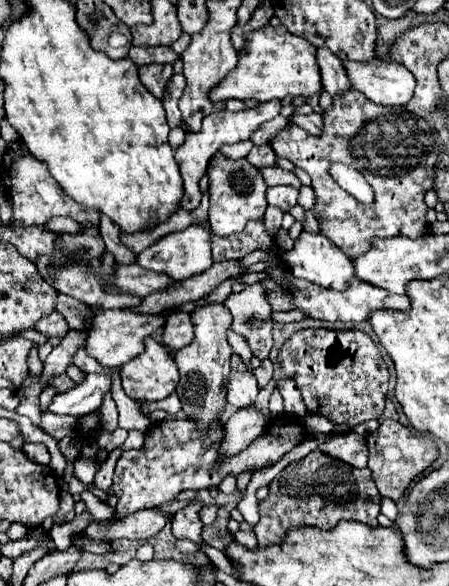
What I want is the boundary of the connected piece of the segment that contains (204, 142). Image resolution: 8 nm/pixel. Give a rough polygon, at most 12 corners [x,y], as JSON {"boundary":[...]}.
{"boundary":[[280,100],[203,118],[175,150],[183,172],[181,208],[201,202],[199,178],[221,144],[249,140],[275,118]]}

